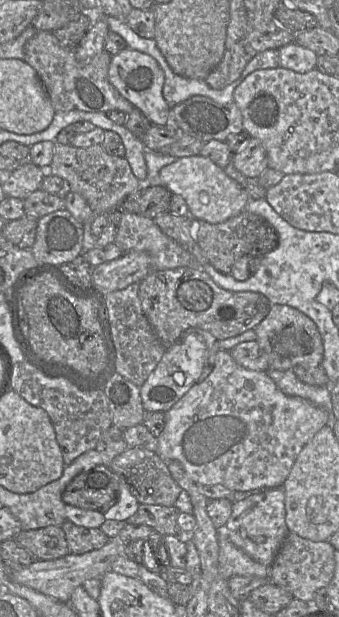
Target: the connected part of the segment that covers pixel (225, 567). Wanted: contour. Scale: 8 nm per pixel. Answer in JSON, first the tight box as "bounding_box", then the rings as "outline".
{"bounding_box":[218,529,270,579],"outline":[[[225,529],[218,530],[220,577],[229,579],[234,576],[255,576],[269,578],[270,567],[260,564],[235,546],[226,535]]]}

